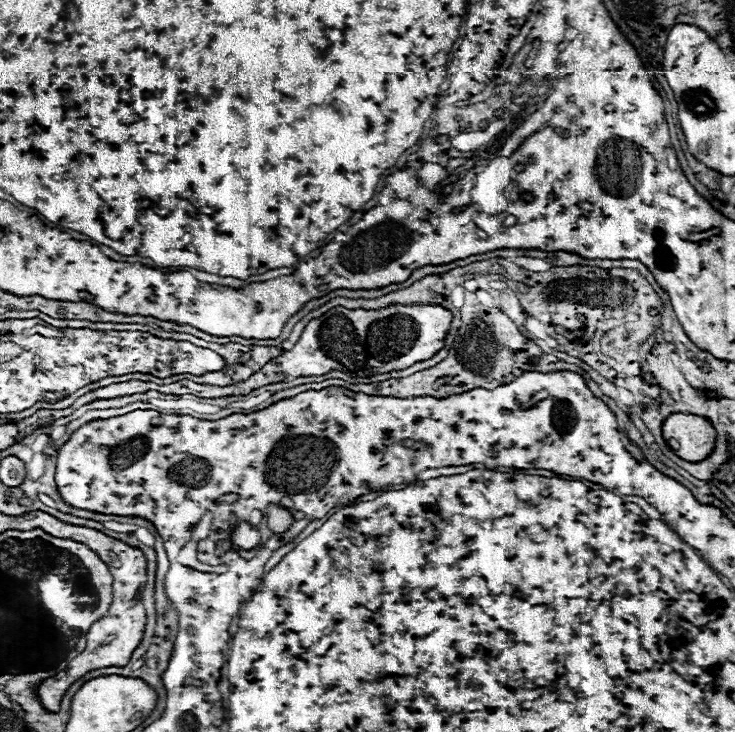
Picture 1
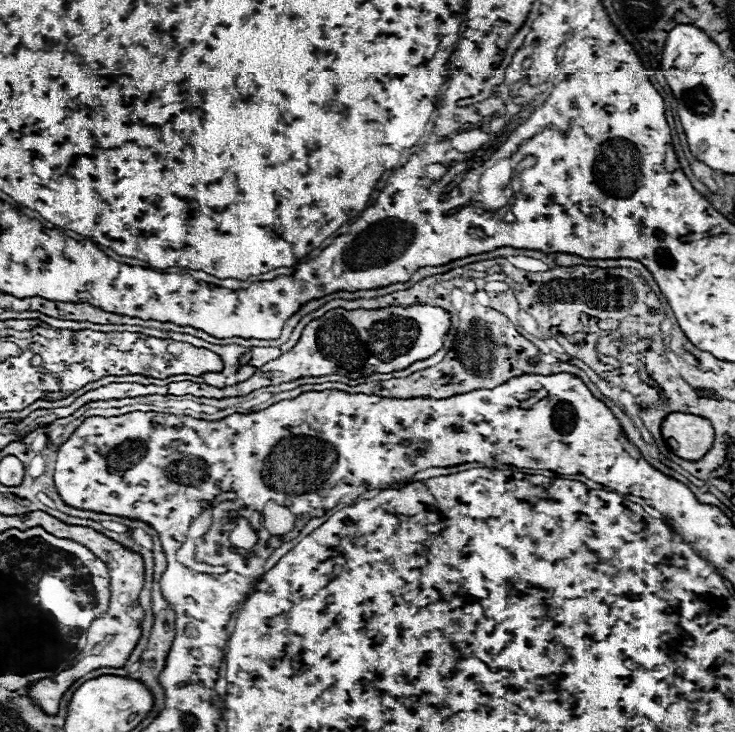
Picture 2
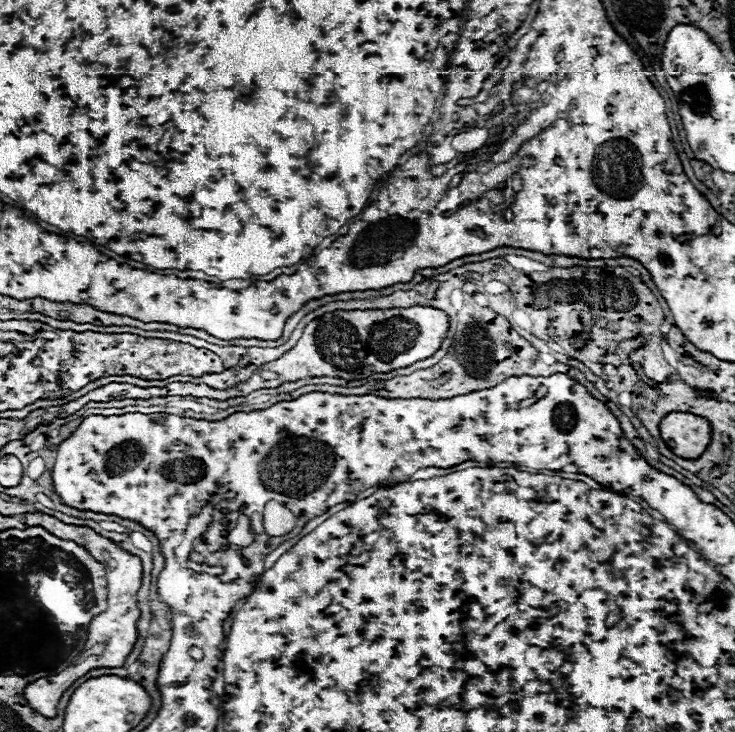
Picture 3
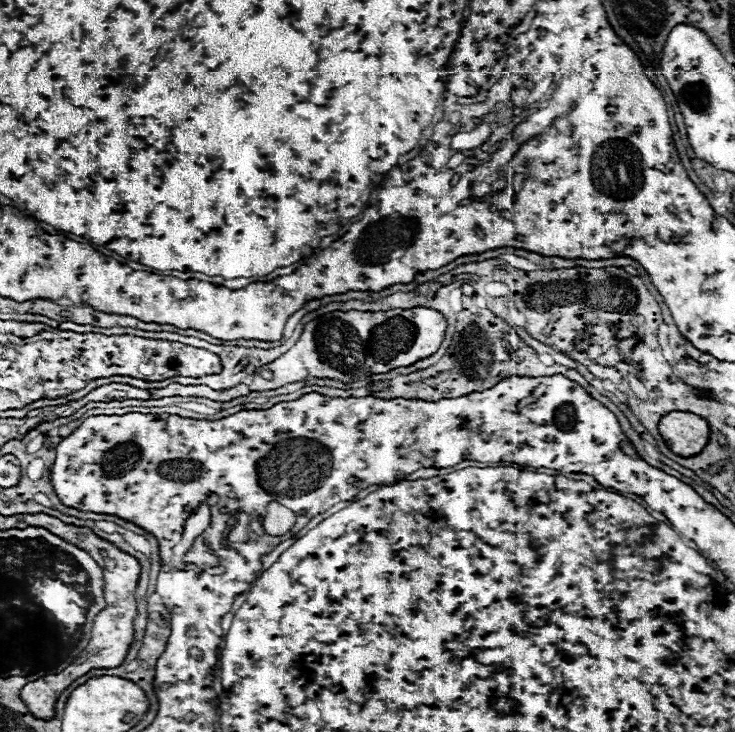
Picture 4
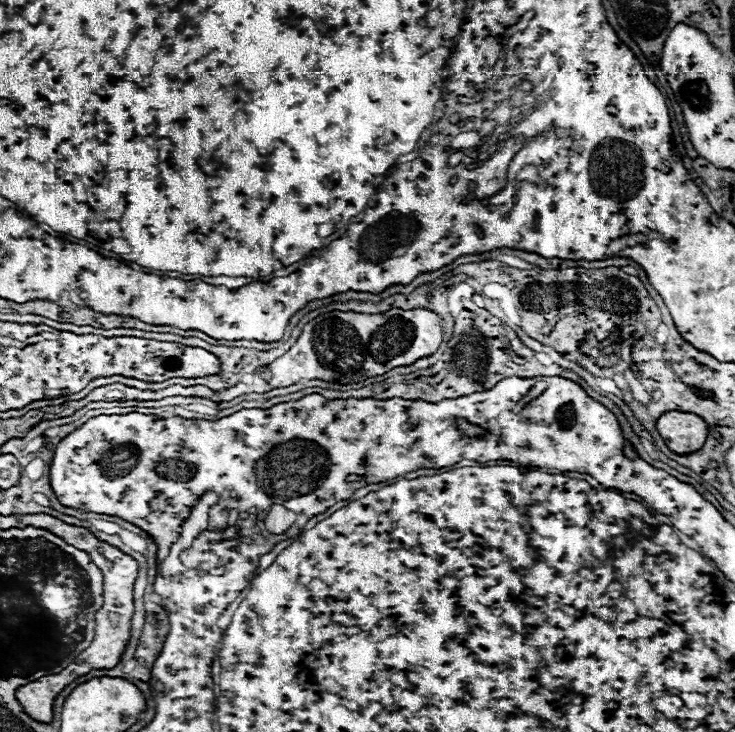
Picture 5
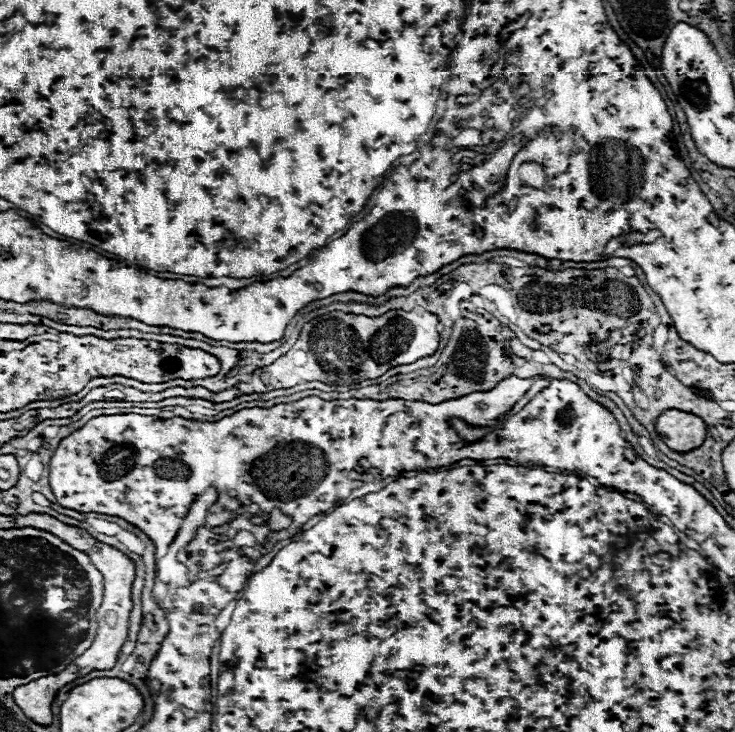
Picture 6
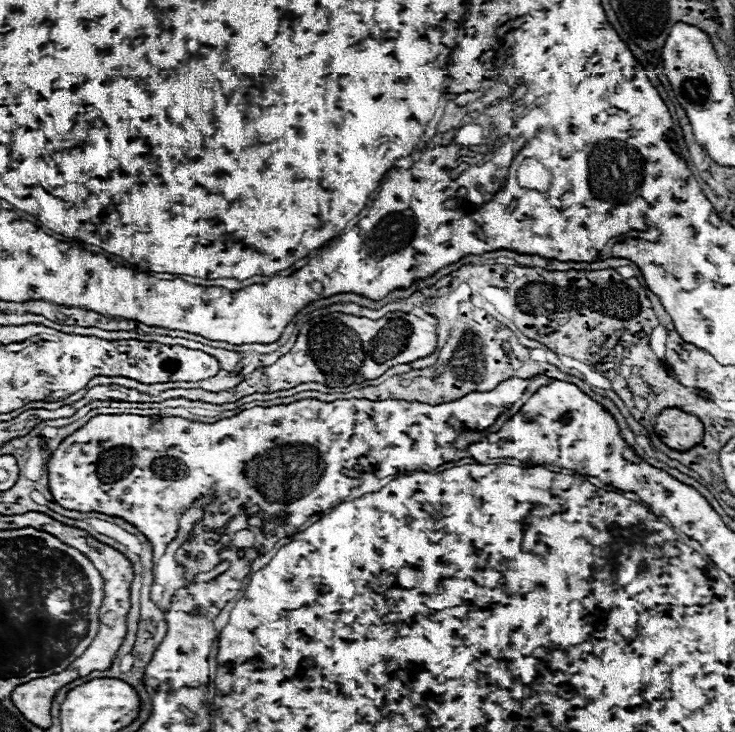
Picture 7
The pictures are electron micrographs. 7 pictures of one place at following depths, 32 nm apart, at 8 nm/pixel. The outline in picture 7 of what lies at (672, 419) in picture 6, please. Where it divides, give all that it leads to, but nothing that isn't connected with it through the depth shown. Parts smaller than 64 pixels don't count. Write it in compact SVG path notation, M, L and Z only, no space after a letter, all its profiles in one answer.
M678 408L662 410L656 416L654 430L668 448L680 452L698 446L704 438L704 424L700 422L700 418Z

